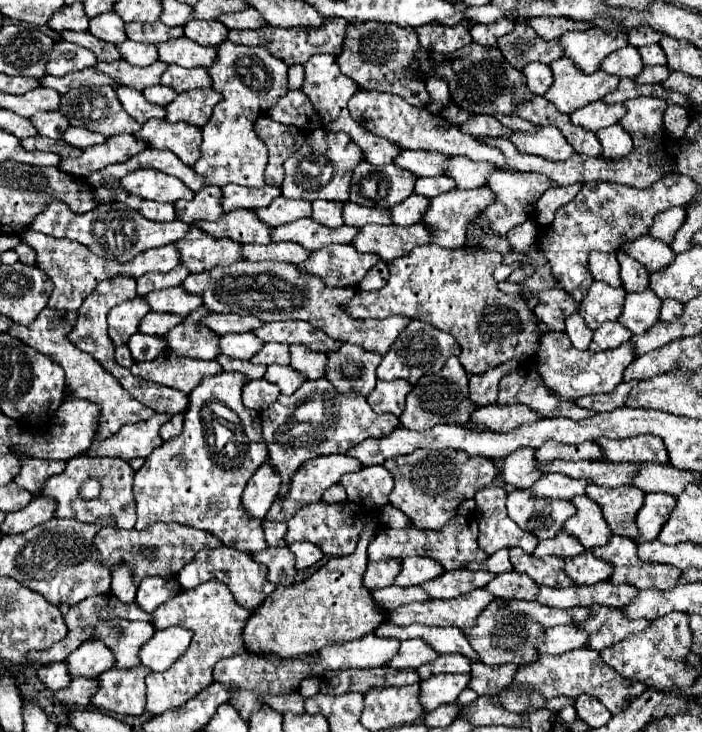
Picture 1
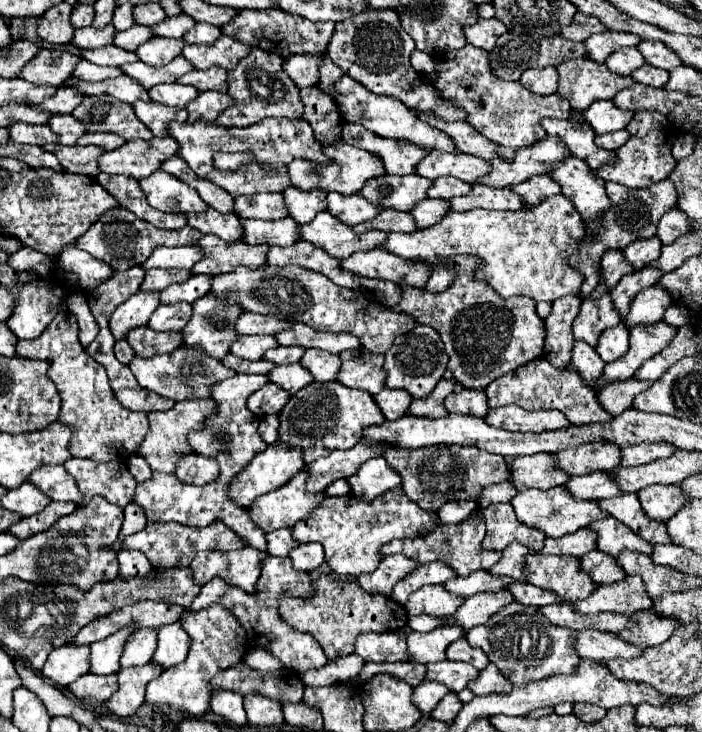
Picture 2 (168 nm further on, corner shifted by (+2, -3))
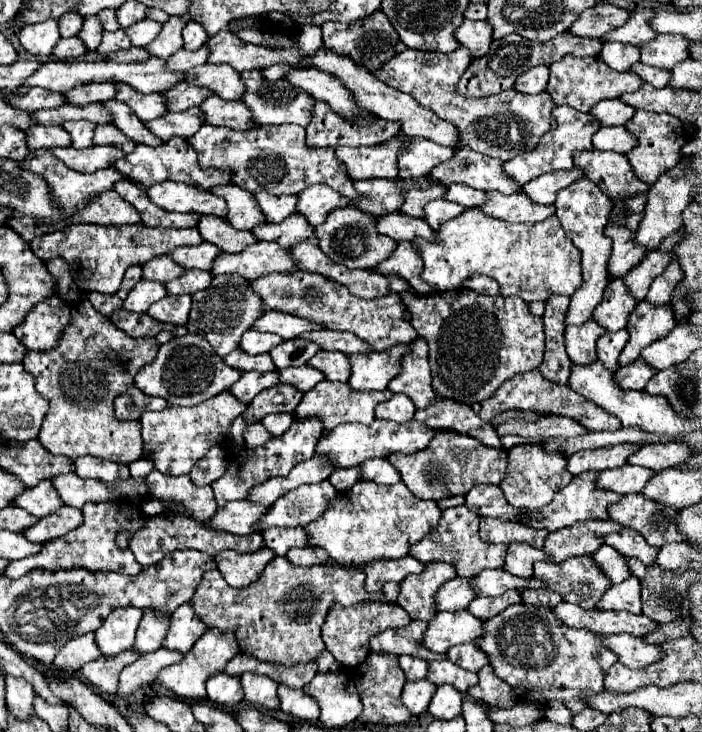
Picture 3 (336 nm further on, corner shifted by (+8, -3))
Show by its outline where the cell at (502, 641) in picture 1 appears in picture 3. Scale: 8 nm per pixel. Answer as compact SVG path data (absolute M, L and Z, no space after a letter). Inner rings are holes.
M527 604L509 606L495 618L489 618L485 622L485 634L475 646L487 652L495 674L505 680L517 696L527 696L527 700L543 706L559 700L573 714L589 706L589 692L603 690L607 670L619 660L603 646L601 634L587 628L571 628L557 620L551 608Z

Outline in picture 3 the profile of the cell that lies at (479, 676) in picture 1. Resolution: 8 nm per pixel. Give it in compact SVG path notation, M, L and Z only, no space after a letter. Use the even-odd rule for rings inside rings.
M489 664L481 668L479 684L469 688L467 694L473 696L475 700L481 700L481 702L485 702L489 706L497 706L497 708L513 708L517 704L517 696L513 692L513 688L507 682L503 682L501 678L497 678Z

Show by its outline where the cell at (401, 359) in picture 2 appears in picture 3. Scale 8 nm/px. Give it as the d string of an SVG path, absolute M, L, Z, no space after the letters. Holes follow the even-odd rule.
M417 338L409 346L411 346L411 354L403 358L401 374L389 382L389 390L403 392L413 400L417 408L427 408L435 402L435 392L431 388L427 342L423 338Z

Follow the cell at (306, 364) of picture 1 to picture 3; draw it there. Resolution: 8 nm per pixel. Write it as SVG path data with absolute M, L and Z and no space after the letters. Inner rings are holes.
M319 350L311 360L309 366L321 370L327 380L339 380L347 382L351 376L351 364L349 356L343 352L329 352L329 350Z

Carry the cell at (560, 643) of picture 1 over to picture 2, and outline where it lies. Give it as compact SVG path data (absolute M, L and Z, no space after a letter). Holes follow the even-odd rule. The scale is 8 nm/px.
M579 630L573 648L581 658L591 658L597 662L605 662L613 656L621 656L621 658L639 656L641 652L641 648L633 644L625 644L625 640L617 638L615 634L599 632L599 630Z

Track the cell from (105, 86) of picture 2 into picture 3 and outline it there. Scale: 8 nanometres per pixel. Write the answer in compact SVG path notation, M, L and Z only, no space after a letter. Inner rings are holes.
M119 84L117 100L125 102L129 108L133 108L133 112L143 122L155 120L155 118L167 114L167 100L163 94L143 94L143 92L133 90L127 84Z

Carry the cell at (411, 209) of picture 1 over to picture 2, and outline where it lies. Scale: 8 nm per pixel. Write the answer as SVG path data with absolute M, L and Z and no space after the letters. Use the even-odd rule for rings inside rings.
M423 198L421 202L417 202L411 208L411 216L417 224L417 228L427 228L437 224L437 220L441 220L445 216L445 200L431 200L431 198Z

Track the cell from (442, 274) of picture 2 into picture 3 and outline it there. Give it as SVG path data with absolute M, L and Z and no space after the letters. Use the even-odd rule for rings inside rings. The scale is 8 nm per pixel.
M469 208L463 216L443 224L439 242L415 240L423 258L421 278L435 290L461 288L471 274L487 274L501 286L503 296L519 296L525 302L545 302L553 294L571 296L581 286L579 250L565 236L557 216L539 224L511 224L487 216L481 208Z

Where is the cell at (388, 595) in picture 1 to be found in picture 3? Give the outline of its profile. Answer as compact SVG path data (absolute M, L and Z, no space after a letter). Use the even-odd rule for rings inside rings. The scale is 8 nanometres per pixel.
M453 578L447 584L443 584L437 592L437 610L465 610L473 598L477 598L475 592L475 578Z

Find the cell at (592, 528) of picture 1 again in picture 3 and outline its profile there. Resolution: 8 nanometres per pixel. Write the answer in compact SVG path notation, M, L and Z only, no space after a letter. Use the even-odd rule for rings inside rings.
M623 528L621 532L615 534L607 534L605 536L605 544L611 544L619 554L627 556L627 558L639 558L643 564L651 564L655 566L657 562L657 552L659 548L649 546L643 536L639 536L635 530L631 528Z

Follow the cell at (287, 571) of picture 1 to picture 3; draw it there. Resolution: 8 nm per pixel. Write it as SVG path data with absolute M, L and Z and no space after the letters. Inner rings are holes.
M277 556L267 564L261 578L243 588L231 588L223 580L218 569L205 572L195 596L193 608L197 616L209 626L235 632L241 652L259 658L261 662L299 664L311 662L325 650L321 638L321 626L327 612L335 606L355 606L359 602L395 602L399 596L399 584L387 582L375 594L365 590L365 572L361 568L343 568L335 564L323 566L295 566L283 556Z

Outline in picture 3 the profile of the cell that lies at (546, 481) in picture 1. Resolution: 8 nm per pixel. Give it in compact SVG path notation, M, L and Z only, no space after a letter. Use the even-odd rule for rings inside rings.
M625 464L615 470L603 470L597 478L597 486L619 494L631 494L631 492L641 492L653 476L655 472L649 468Z

